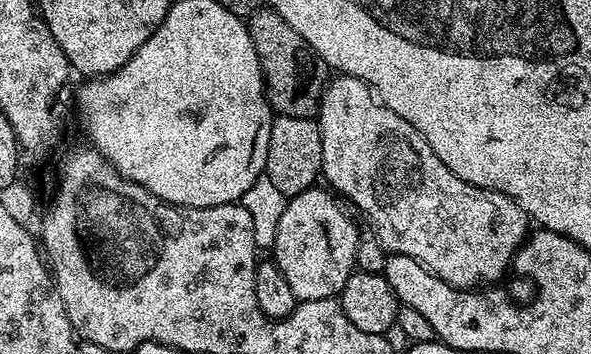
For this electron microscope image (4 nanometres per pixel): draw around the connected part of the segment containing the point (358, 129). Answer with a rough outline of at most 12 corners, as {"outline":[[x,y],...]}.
{"outline":[[365,82],[318,115],[323,181],[388,254],[455,290],[510,270],[530,233],[454,176]]}

